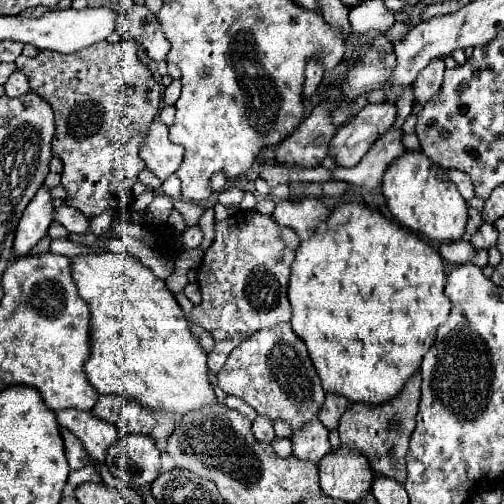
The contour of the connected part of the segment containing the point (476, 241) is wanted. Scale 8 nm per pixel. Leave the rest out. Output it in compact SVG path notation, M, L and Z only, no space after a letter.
M483 223L477 233L471 237L471 245L475 245L475 249L489 249L497 245L497 229L491 223Z

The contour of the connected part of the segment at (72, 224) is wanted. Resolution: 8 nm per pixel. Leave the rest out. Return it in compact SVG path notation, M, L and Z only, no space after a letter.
M61 205L59 209L55 209L53 219L61 223L69 233L87 233L91 227L91 219L85 217L79 209L69 205Z

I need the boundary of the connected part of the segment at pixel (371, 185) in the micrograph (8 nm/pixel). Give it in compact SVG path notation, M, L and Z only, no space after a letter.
M391 127L387 133L383 133L367 151L367 155L359 161L359 165L345 169L345 167L335 167L331 169L333 177L337 181L345 181L345 183L353 183L353 185L363 185L367 189L375 189L377 185L381 185L383 173L387 169L387 165L403 155L405 147L403 147L403 131Z

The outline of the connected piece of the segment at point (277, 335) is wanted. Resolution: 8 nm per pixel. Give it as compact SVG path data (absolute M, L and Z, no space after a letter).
M279 323L247 337L235 351L231 351L227 363L217 373L217 381L227 395L243 399L259 415L265 415L271 421L289 421L293 431L301 429L307 419L319 413L325 395L305 343L293 333L291 323Z

